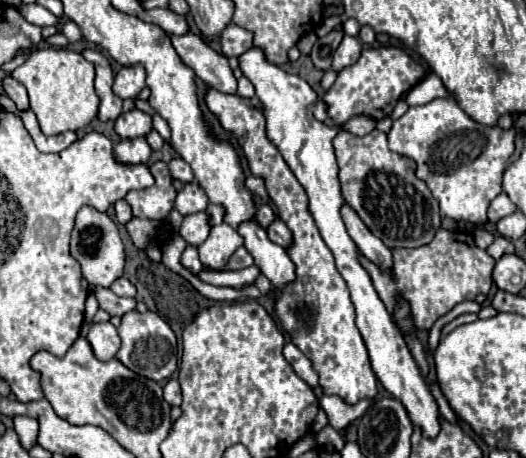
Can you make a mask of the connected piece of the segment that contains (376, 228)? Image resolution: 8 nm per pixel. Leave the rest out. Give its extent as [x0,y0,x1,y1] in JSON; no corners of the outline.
[334,129,440,247]

